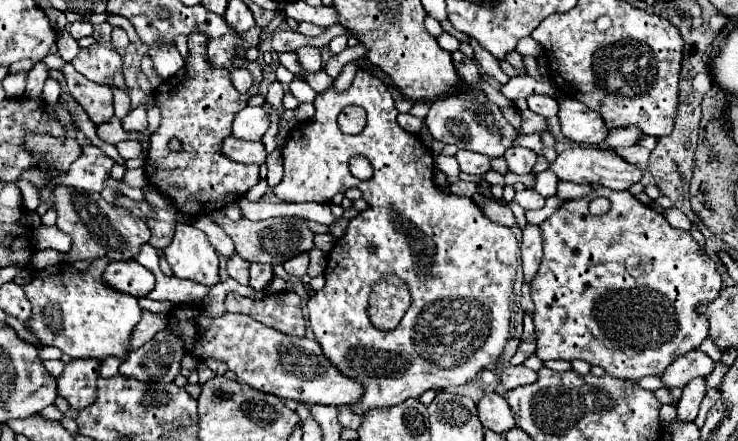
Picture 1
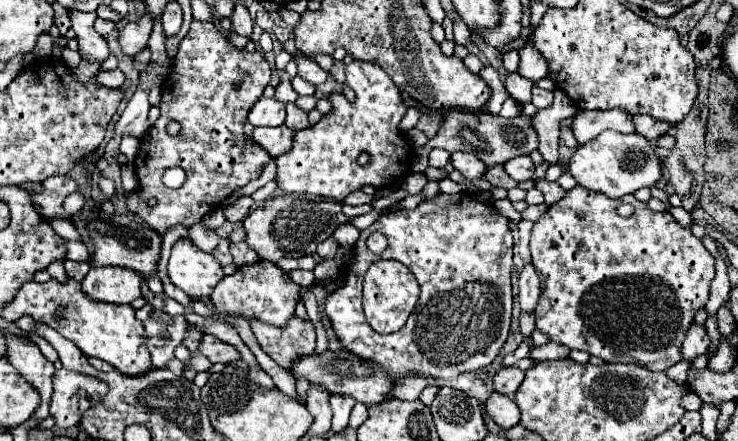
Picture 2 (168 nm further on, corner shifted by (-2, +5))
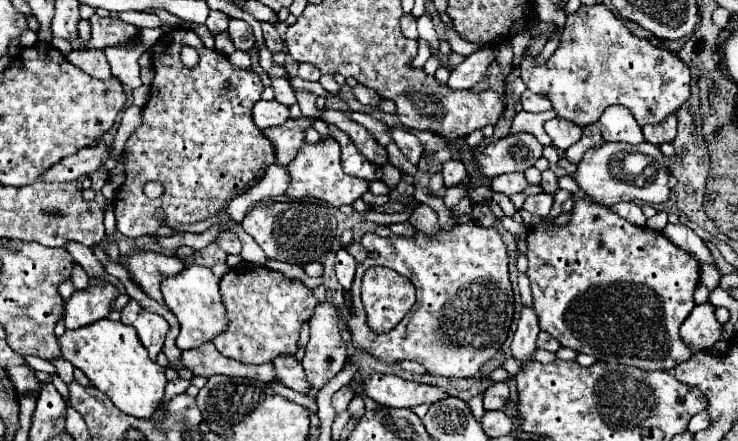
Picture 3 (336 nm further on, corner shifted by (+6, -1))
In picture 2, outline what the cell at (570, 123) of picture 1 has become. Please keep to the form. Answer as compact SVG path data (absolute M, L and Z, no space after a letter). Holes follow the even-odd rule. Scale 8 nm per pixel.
M612 108L612 110L582 110L574 118L572 132L578 140L578 144L586 144L592 138L596 138L604 130L616 130L622 134L632 134L636 132L634 128L634 116Z

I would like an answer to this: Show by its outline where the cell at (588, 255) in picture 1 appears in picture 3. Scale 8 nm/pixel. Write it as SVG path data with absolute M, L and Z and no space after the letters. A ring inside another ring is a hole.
M574 196L572 200L574 200L574 208L570 212L570 220L566 226L532 228L532 230L528 230L528 236L526 236L526 258L528 258L528 272L526 274L532 284L534 312L538 314L540 328L544 332L552 334L564 348L572 348L578 354L590 354L600 362L626 364L626 366L634 366L634 368L642 368L642 370L670 370L670 368L676 368L678 364L686 362L692 356L692 350L680 340L678 328L688 318L690 310L696 306L694 304L694 290L700 284L700 264L696 262L696 258L692 258L686 250L682 250L680 246L670 242L662 232L650 230L646 226L644 228L634 226L628 220L624 220L622 216L618 216L616 212L612 212L608 206L596 204L586 198L578 198L578 196Z

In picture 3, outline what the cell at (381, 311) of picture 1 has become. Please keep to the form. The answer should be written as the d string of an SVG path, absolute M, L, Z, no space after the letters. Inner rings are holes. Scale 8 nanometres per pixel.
M372 266L366 270L362 278L362 304L366 310L366 324L370 326L372 332L376 334L390 332L406 316L406 312L414 306L414 302L416 302L414 286L408 278L382 266Z

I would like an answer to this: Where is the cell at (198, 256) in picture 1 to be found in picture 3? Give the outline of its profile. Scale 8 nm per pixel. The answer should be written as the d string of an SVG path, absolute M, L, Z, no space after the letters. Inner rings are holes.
M186 264L186 268L174 276L162 280L162 294L166 306L180 322L180 334L176 338L176 346L180 350L196 348L226 328L226 314L222 306L222 296L218 292L218 278L212 274L210 268L198 264Z

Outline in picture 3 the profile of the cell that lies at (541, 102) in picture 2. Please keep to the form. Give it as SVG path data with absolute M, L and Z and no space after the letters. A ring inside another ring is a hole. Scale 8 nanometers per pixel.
M530 90L522 92L520 104L522 104L522 108L524 108L526 112L546 112L546 110L552 108L552 104L550 104L548 98L544 98L544 96L540 96L540 94L532 94Z

